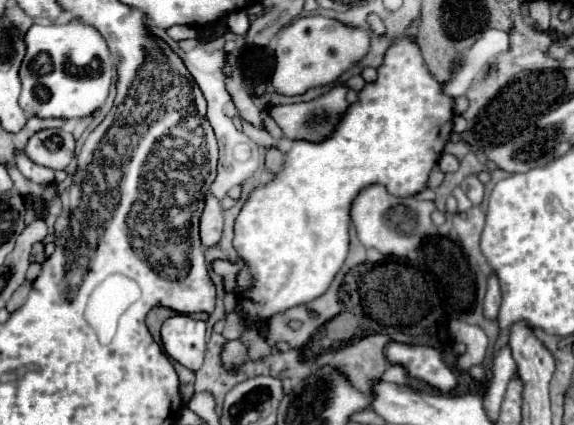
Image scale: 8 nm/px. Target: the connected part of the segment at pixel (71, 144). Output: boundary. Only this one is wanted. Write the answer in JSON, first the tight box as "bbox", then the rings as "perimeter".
{"bbox":[23,129,75,169],"perimeter":[[[45,129],[37,131],[23,151],[37,165],[65,169],[75,157],[75,139],[63,129]]]}

